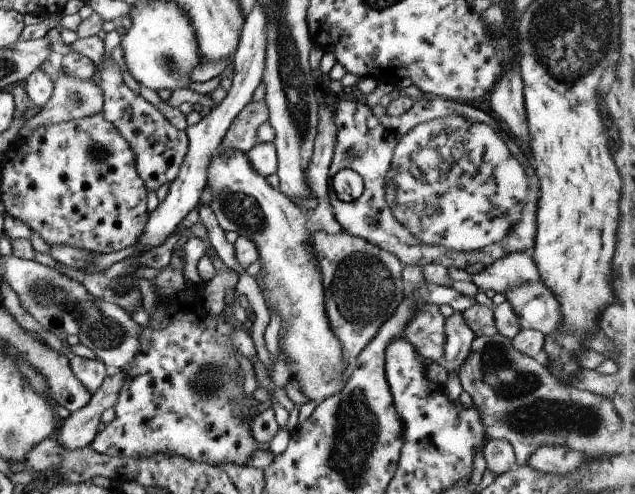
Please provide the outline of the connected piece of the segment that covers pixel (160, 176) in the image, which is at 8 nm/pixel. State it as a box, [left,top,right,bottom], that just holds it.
[91,55,187,191]

